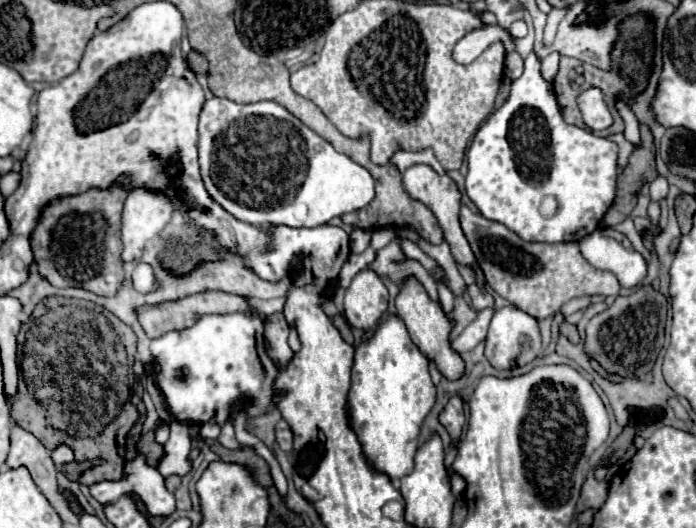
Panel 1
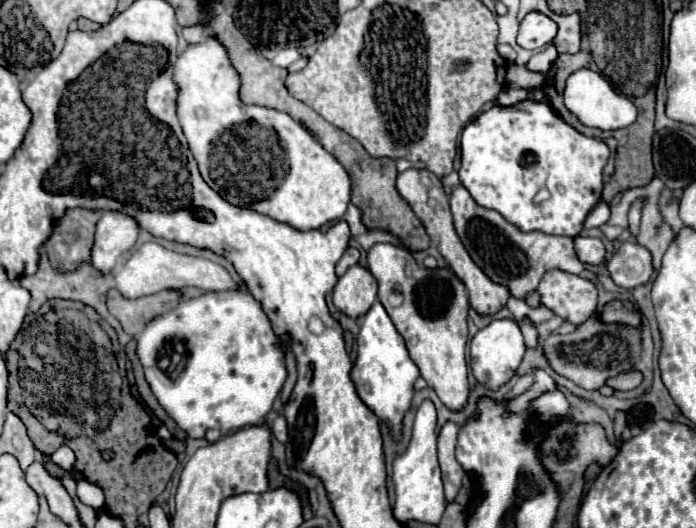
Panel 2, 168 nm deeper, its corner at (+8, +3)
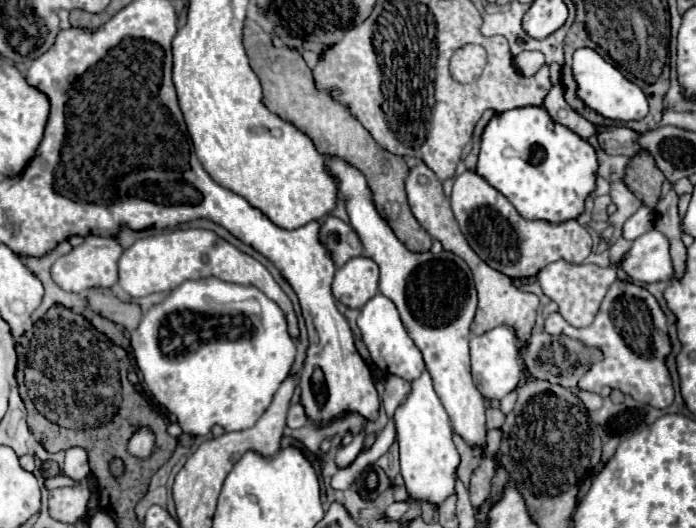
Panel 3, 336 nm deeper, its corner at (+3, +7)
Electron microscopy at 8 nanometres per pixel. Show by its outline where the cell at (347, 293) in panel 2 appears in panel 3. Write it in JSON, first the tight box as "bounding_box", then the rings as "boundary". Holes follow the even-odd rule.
{"bounding_box":[333,256,377,308],"boundary":[[[355,256],[335,272],[333,296],[349,308],[363,308],[365,302],[377,294],[377,284],[377,264],[367,256]]]}

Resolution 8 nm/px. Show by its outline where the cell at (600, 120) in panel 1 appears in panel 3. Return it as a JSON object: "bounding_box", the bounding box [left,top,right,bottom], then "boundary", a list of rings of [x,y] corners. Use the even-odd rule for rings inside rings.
{"bounding_box":[573,48,647,122],"boundary":[[[579,48],[573,54],[573,74],[579,84],[579,98],[601,116],[627,122],[641,120],[647,114],[647,98],[641,92],[641,88],[627,80],[613,64],[605,62],[605,58],[593,48]]]}

